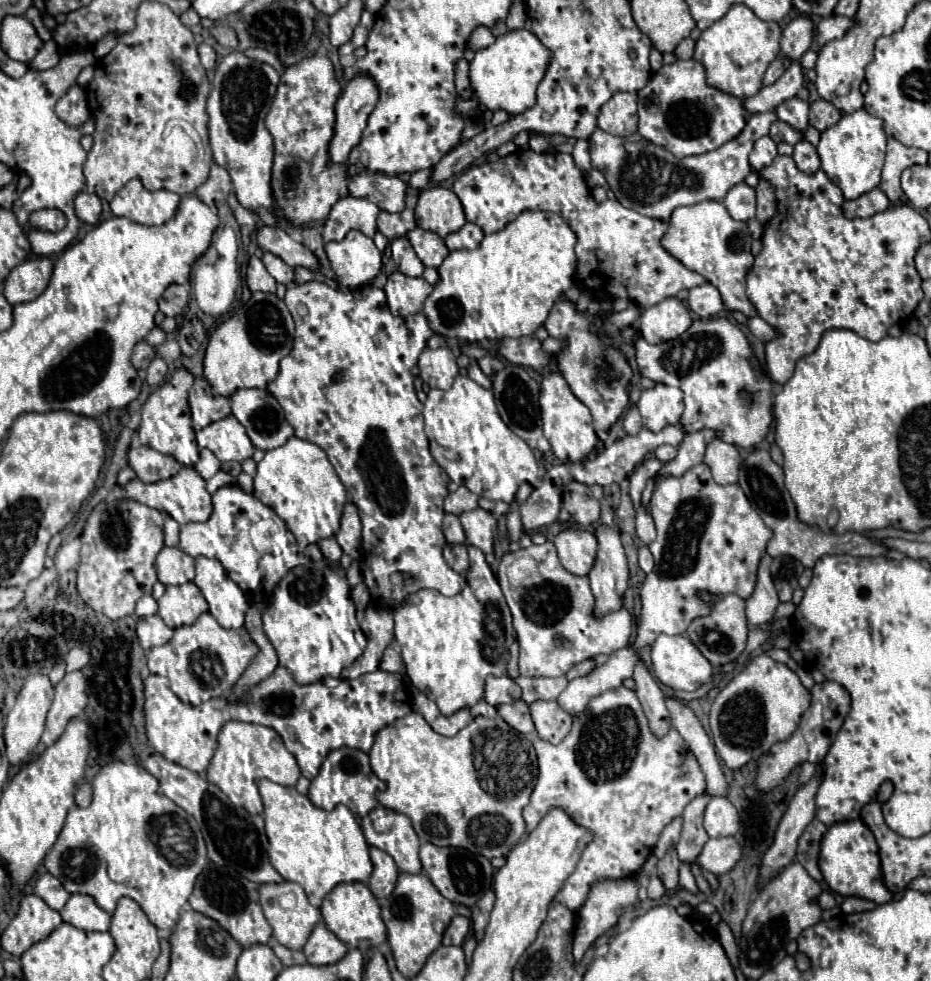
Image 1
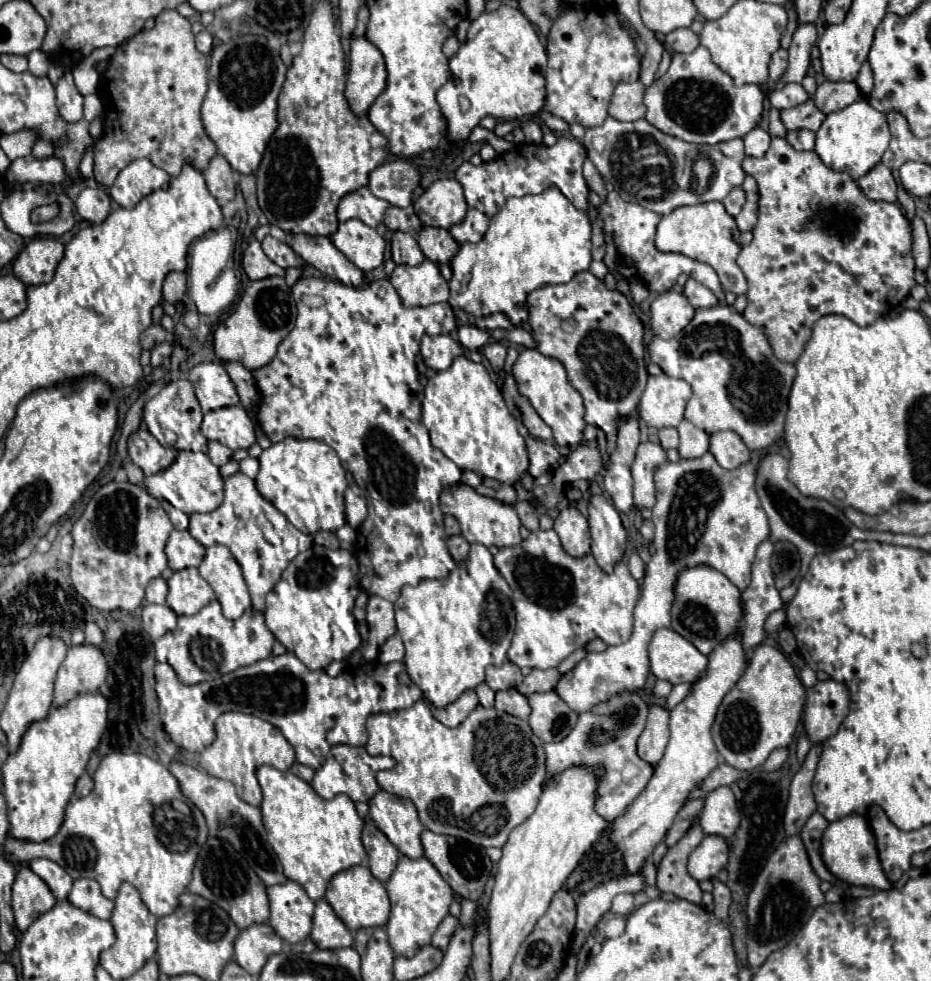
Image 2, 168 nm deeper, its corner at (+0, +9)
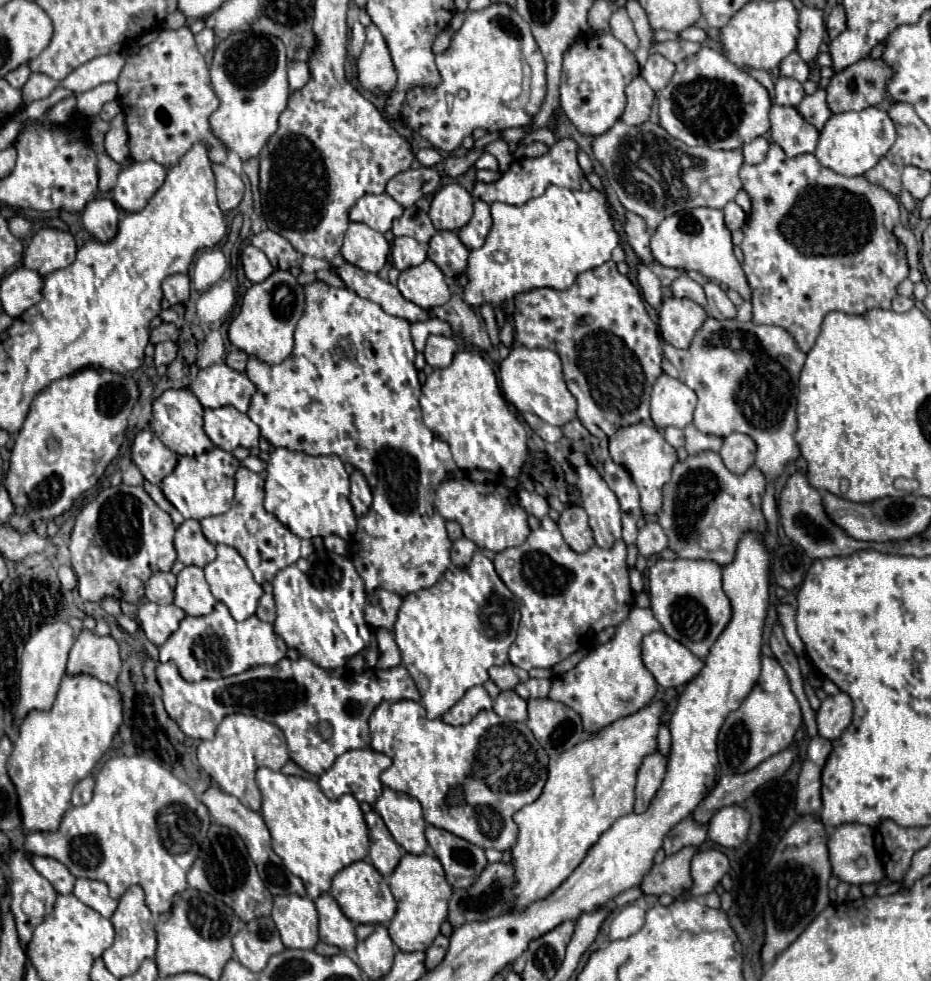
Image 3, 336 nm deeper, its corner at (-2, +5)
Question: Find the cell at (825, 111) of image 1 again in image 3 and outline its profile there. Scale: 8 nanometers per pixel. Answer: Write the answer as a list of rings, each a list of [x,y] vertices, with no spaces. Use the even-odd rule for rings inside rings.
[[[869,57],[841,73],[835,73],[825,89],[831,113],[861,111],[881,103],[887,97],[885,79],[889,79],[889,75],[891,71],[881,59],[871,61]]]

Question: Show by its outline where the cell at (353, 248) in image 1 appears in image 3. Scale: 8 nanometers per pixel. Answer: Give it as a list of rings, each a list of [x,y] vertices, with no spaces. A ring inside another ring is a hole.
[[[349,223],[341,255],[351,265],[377,273],[387,263],[390,247],[390,243],[379,231],[367,227],[365,223]]]

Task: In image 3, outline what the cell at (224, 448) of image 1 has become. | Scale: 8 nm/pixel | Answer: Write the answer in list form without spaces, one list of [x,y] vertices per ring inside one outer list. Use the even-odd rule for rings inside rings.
[[[219,407],[205,411],[205,433],[223,451],[233,451],[235,447],[257,447],[259,427],[235,407]]]

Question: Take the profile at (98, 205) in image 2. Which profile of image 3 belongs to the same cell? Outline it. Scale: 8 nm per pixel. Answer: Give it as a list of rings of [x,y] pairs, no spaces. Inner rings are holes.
[[[95,197],[87,203],[87,207],[81,213],[81,221],[85,229],[99,241],[109,241],[117,233],[119,213],[111,199],[107,197]]]

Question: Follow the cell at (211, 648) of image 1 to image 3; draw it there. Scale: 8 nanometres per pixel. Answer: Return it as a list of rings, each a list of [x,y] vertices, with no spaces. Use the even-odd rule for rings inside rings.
[[[217,603],[209,615],[185,617],[179,629],[159,647],[161,663],[173,661],[185,681],[221,679],[237,675],[255,665],[273,665],[285,657],[287,645],[275,635],[273,625],[251,615],[245,621],[235,621],[223,603]]]

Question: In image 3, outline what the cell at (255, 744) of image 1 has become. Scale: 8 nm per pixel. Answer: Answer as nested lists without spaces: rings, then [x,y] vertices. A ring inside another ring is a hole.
[[[233,713],[227,715],[211,741],[201,741],[197,749],[197,759],[207,775],[225,791],[241,799],[245,807],[259,811],[261,809],[261,793],[255,783],[255,771],[259,767],[269,767],[279,771],[289,761],[289,751],[285,743],[285,735],[279,727],[257,719],[253,715]]]

